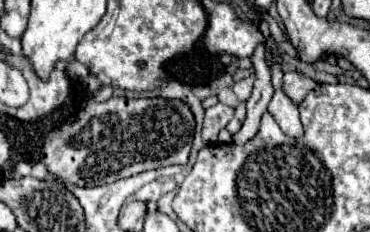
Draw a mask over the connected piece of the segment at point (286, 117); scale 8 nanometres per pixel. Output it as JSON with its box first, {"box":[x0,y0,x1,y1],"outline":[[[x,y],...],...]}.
{"box":[268,54,304,138],"outline":[[[272,54],[272,86],[274,86],[274,96],[268,104],[268,112],[276,118],[276,122],[280,124],[281,130],[294,138],[298,138],[304,134],[298,106],[286,96],[284,88],[282,88],[282,70],[280,70],[280,58]]]}

